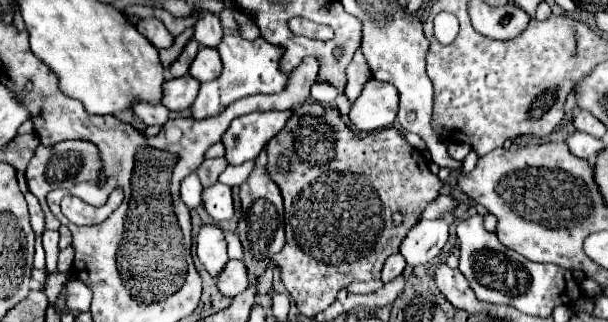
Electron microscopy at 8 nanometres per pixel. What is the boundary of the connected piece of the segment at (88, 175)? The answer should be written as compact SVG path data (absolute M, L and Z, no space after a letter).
M63 141L63 143L57 143L53 147L39 145L33 159L29 161L25 177L27 177L29 191L39 199L39 203L45 211L47 225L51 225L51 227L45 227L45 229L59 229L61 223L49 211L49 207L45 203L45 197L47 197L49 191L59 189L59 187L71 187L71 185L81 183L81 181L97 181L99 179L99 153L97 153L97 147L89 141Z

